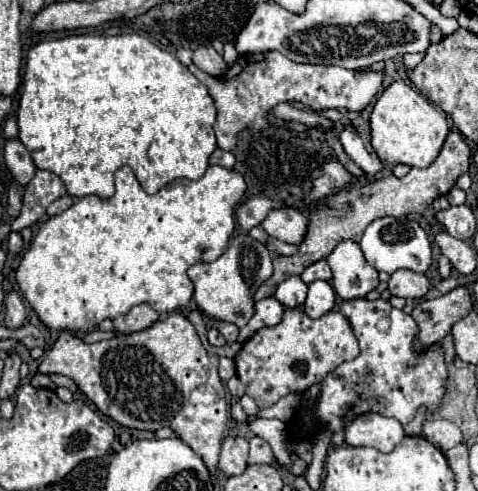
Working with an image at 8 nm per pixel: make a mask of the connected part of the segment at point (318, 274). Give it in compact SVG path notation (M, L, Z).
M319 260L319 262L315 262L315 264L311 264L303 274L301 274L301 280L305 282L305 284L311 284L311 282L315 282L315 280L331 280L331 268L329 268L329 264L327 264L327 260Z

